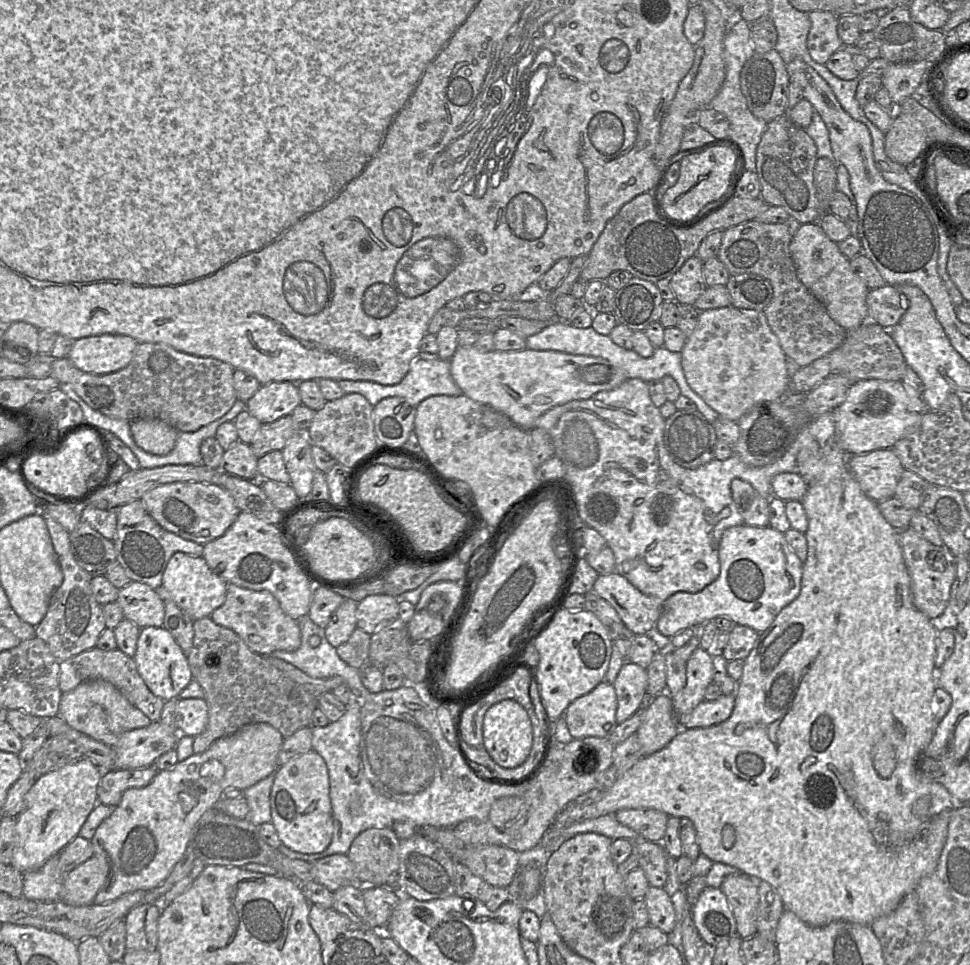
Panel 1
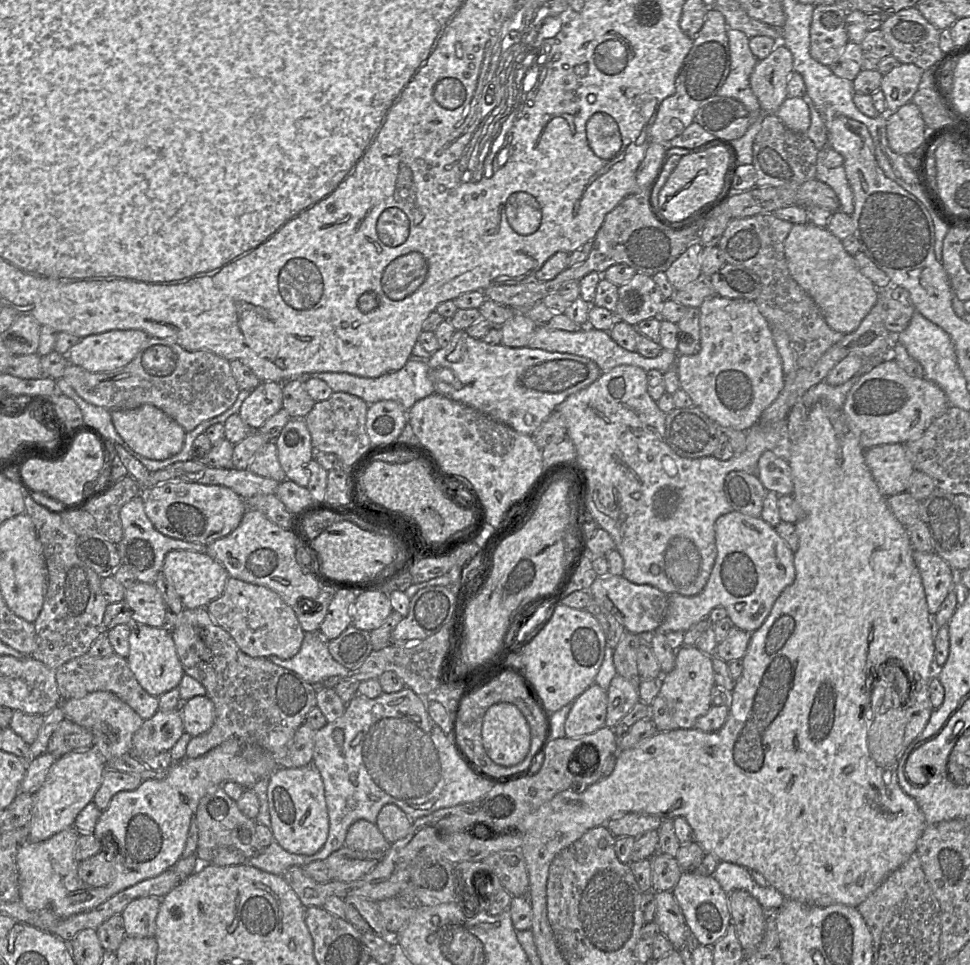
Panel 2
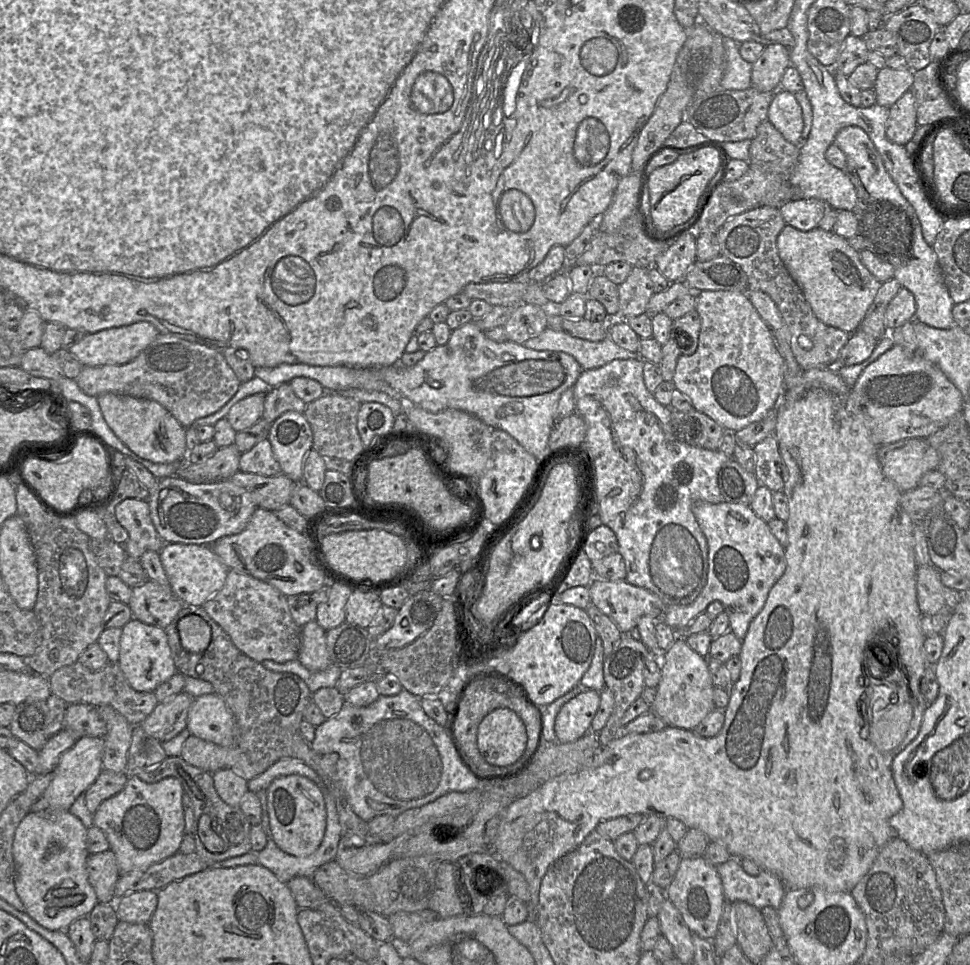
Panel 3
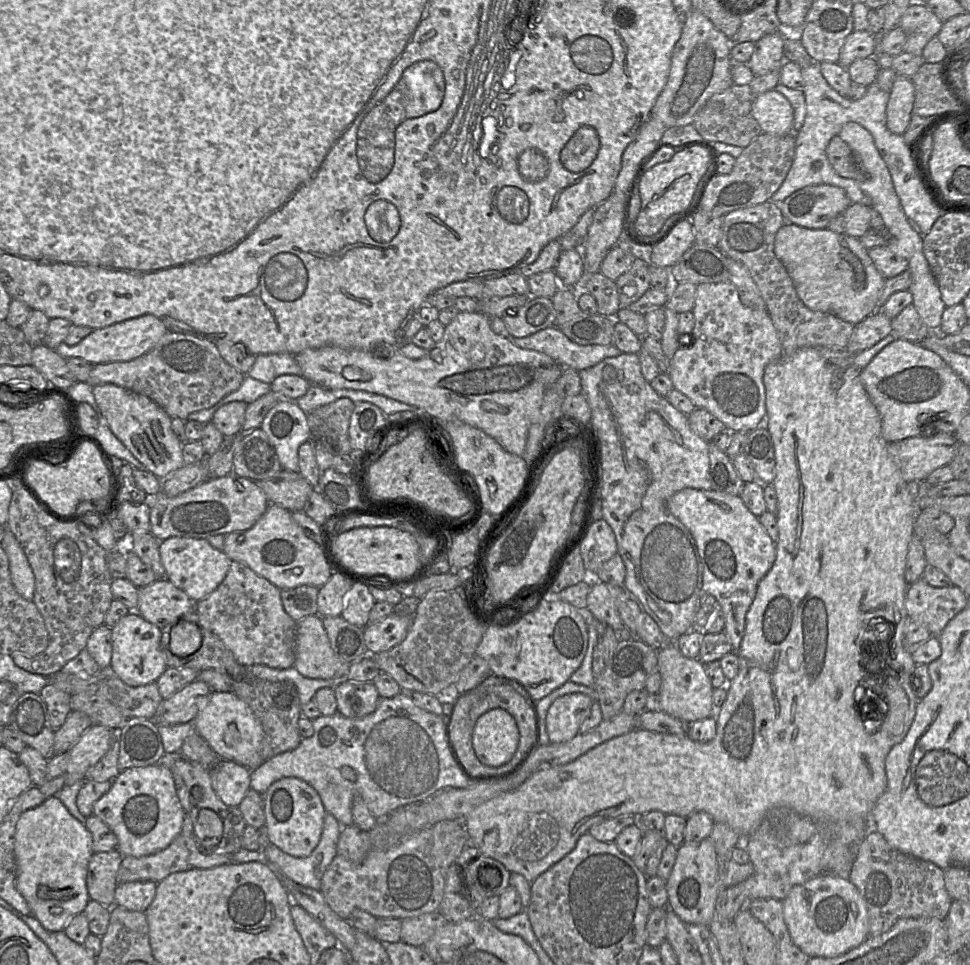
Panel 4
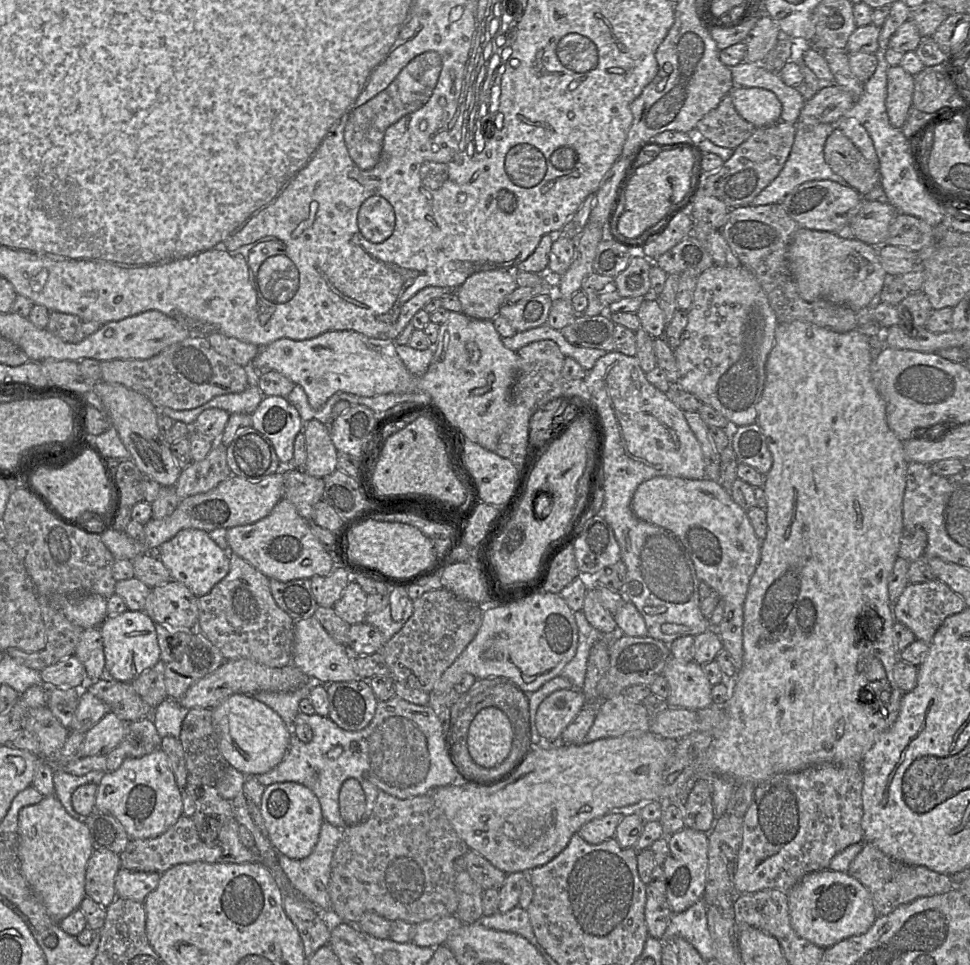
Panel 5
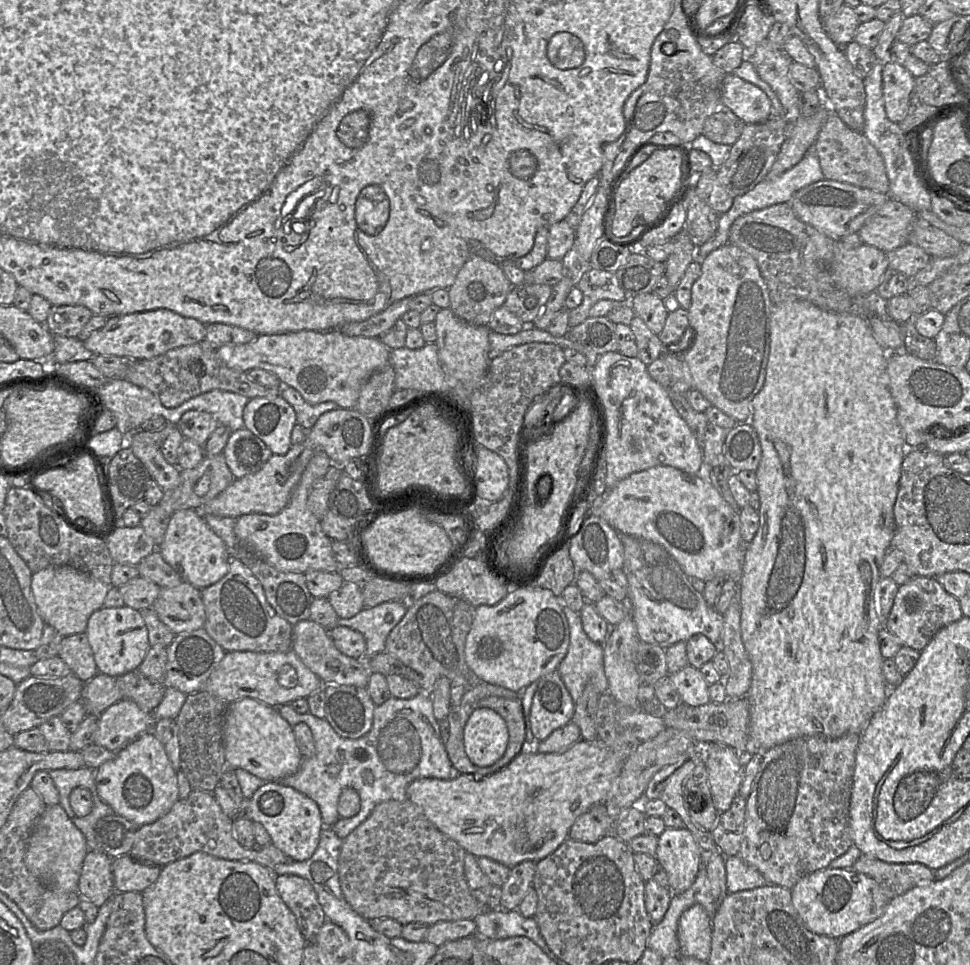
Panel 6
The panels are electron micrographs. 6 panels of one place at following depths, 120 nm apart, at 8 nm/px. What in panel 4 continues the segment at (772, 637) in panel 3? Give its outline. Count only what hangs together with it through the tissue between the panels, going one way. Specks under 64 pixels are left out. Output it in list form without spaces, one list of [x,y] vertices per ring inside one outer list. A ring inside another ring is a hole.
[[[810,347],[810,348],[802,348],[797,350],[794,354],[792,354],[789,357],[784,357],[783,359],[780,359],[776,362],[770,363],[766,366],[764,370],[763,375],[763,382],[765,386],[766,396],[765,396],[765,404],[766,404],[766,420],[764,422],[765,428],[768,430],[768,432],[771,435],[773,446],[774,446],[774,455],[775,455],[775,462],[776,462],[776,476],[772,483],[773,487],[776,490],[777,494],[777,526],[779,531],[779,538],[776,544],[776,559],[774,561],[773,566],[769,570],[769,572],[760,580],[758,586],[755,598],[746,614],[746,625],[745,625],[745,631],[744,636],[740,645],[740,648],[738,649],[737,656],[739,659],[739,669],[738,674],[733,678],[731,681],[727,682],[726,688],[727,688],[727,698],[724,701],[723,705],[717,709],[715,713],[716,721],[717,721],[717,732],[716,736],[708,742],[697,742],[692,739],[690,739],[687,734],[664,734],[664,733],[658,733],[649,731],[643,728],[636,728],[632,731],[625,733],[623,735],[611,738],[598,746],[590,749],[585,754],[581,755],[577,759],[575,759],[572,762],[569,762],[564,765],[559,766],[552,766],[549,764],[543,764],[538,770],[536,770],[524,783],[522,783],[517,789],[509,792],[502,793],[483,804],[475,807],[469,814],[467,814],[463,818],[463,824],[468,832],[469,835],[469,843],[471,843],[473,846],[478,848],[484,855],[491,857],[495,860],[498,860],[501,862],[506,869],[511,873],[519,873],[522,876],[524,876],[530,883],[532,883],[540,874],[548,870],[550,867],[552,867],[554,864],[559,862],[562,858],[564,858],[569,852],[571,852],[579,839],[579,837],[589,830],[589,828],[599,822],[602,822],[607,819],[612,819],[615,817],[618,817],[620,815],[624,814],[631,814],[631,815],[642,815],[644,813],[657,810],[661,811],[665,815],[667,814],[673,814],[678,815],[682,817],[689,817],[691,814],[699,811],[704,811],[710,814],[714,820],[714,822],[721,822],[725,823],[728,826],[730,826],[740,837],[742,837],[743,841],[746,837],[748,837],[751,833],[753,833],[758,826],[760,825],[761,821],[765,817],[766,813],[776,807],[776,806],[785,806],[788,807],[798,814],[808,817],[816,822],[819,828],[819,832],[821,833],[825,843],[826,843],[826,849],[822,858],[822,865],[824,868],[823,873],[828,873],[831,875],[835,875],[841,878],[848,879],[849,874],[851,872],[856,850],[861,843],[861,841],[865,838],[865,836],[868,834],[869,831],[875,831],[872,826],[872,809],[877,802],[877,800],[882,796],[884,793],[886,786],[887,786],[887,778],[886,778],[886,772],[885,772],[885,759],[892,749],[892,747],[898,743],[900,743],[906,736],[906,734],[900,734],[901,733],[901,724],[904,722],[906,718],[906,712],[908,710],[908,702],[914,702],[915,709],[917,707],[917,704],[920,701],[920,698],[918,698],[911,686],[911,674],[913,670],[916,667],[916,663],[913,661],[913,658],[911,656],[911,649],[907,649],[903,645],[903,639],[904,639],[904,628],[905,624],[907,624],[909,619],[906,608],[905,608],[905,595],[908,588],[908,583],[905,580],[905,568],[907,563],[907,553],[908,553],[908,547],[909,543],[914,535],[914,524],[915,519],[918,514],[918,506],[916,501],[916,485],[910,485],[907,483],[903,477],[902,474],[892,459],[892,457],[889,455],[888,452],[888,443],[883,439],[882,433],[881,433],[881,419],[879,416],[879,413],[870,400],[867,392],[865,391],[861,381],[860,381],[860,372],[857,367],[853,364],[853,355],[850,355],[846,348],[844,350],[833,350],[831,348],[826,347]],[[866,641],[867,641],[867,651],[871,653],[871,664],[866,665]],[[872,691],[878,692],[881,694],[880,697],[885,699],[887,702],[887,710],[884,716],[874,717],[871,719],[868,719],[867,716],[863,716],[867,712],[869,713],[868,706],[865,704],[865,699],[869,697],[869,693]],[[871,720],[874,721],[883,721],[883,724],[880,729],[876,729],[872,727]]]

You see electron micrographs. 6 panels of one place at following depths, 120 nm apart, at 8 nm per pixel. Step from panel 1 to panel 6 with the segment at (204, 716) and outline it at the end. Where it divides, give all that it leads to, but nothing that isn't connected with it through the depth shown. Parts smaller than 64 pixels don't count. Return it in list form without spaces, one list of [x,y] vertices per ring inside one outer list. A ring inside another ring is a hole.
[[[242,698],[229,704],[223,724],[225,758],[229,767],[242,768],[264,782],[281,781],[295,774],[303,760],[297,746],[293,727],[279,714],[278,709],[256,699]]]

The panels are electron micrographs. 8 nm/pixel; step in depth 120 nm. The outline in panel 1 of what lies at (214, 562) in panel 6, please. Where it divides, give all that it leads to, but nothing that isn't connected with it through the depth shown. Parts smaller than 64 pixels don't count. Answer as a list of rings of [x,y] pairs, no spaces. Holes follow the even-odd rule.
[[[182,552],[174,553],[169,559],[162,577],[162,592],[165,598],[170,598],[191,619],[197,620],[210,617],[212,612],[220,607],[226,598],[228,583],[216,575],[207,565],[203,557],[191,557]]]

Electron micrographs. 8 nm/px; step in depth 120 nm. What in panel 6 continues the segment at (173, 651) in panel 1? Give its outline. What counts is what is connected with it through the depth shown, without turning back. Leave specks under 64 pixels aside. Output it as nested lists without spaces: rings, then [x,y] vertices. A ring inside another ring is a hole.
[[[128,606],[95,611],[89,618],[85,631],[99,673],[119,677],[138,670],[151,645],[148,629],[140,611]]]

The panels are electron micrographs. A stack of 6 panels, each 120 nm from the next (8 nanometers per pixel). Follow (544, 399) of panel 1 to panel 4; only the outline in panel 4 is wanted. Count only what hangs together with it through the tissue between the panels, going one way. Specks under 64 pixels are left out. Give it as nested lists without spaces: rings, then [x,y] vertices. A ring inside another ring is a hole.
[[[460,311],[445,327],[441,341],[435,343],[421,359],[405,357],[399,345],[390,358],[378,358],[366,350],[333,346],[306,349],[294,357],[302,370],[302,376],[311,385],[366,391],[414,406],[420,413],[432,418],[442,421],[460,420],[482,430],[505,450],[521,457],[529,428],[538,416],[544,393],[562,374],[562,366],[550,356],[520,348],[509,339],[494,333],[490,326],[490,317],[481,311]]]

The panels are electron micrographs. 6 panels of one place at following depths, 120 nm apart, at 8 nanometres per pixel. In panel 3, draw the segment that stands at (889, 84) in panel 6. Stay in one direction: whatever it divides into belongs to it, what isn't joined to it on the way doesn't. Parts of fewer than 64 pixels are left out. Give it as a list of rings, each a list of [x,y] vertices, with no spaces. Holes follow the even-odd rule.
[[[908,90],[889,107],[885,125],[886,137],[893,143],[906,145],[916,128],[916,101],[912,92]]]

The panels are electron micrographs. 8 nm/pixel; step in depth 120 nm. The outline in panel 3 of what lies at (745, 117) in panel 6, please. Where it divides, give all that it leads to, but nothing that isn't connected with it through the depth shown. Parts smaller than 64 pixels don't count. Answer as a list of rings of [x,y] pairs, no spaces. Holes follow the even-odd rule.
[[[777,89],[771,101],[767,120],[790,143],[800,145],[803,130],[802,109],[793,93]]]

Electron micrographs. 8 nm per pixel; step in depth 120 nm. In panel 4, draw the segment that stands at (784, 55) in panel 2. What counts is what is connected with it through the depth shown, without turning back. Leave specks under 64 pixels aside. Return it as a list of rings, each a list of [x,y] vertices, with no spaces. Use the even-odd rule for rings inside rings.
[[[776,32],[765,35],[755,43],[755,50],[747,66],[754,76],[762,76],[775,68],[781,68],[784,61],[783,37]]]

